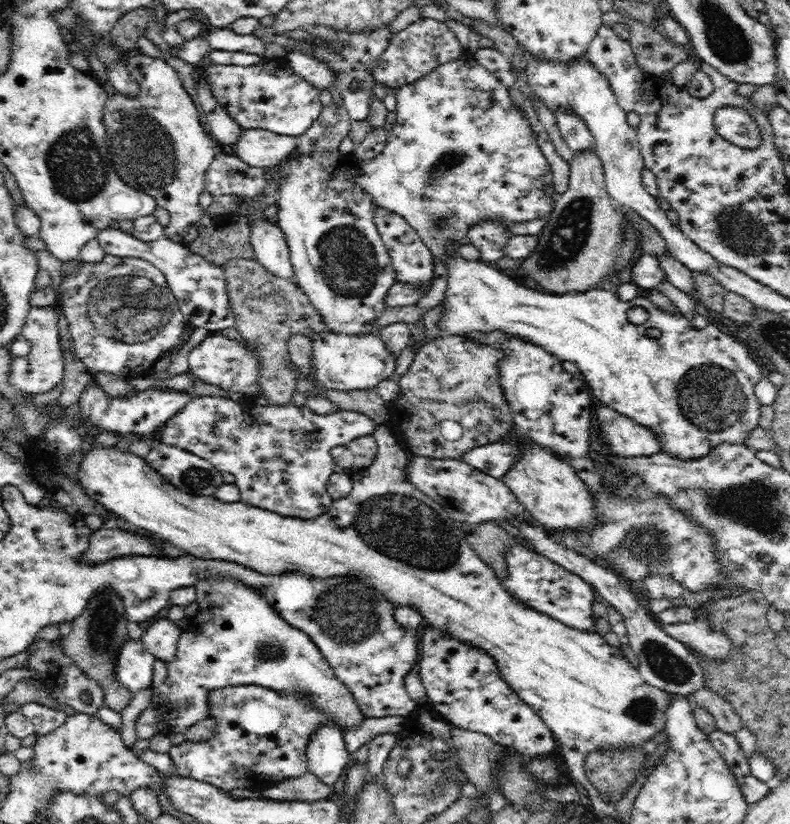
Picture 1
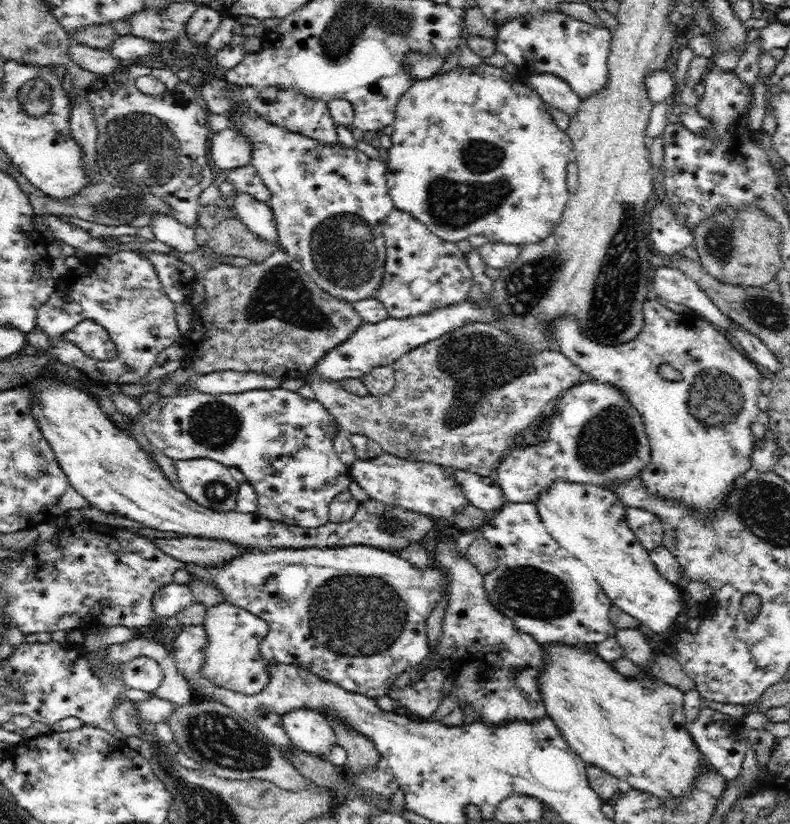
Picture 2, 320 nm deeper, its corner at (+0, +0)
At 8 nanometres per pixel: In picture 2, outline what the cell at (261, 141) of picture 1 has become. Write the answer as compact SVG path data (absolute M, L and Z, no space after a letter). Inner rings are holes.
M232 127L217 132L211 138L211 154L220 171L247 166L252 160L252 143L248 137Z

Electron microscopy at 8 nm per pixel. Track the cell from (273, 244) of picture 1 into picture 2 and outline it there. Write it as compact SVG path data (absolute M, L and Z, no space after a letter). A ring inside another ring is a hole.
M237 191L233 193L230 203L250 232L278 246L276 219L268 202L260 202L246 192Z

